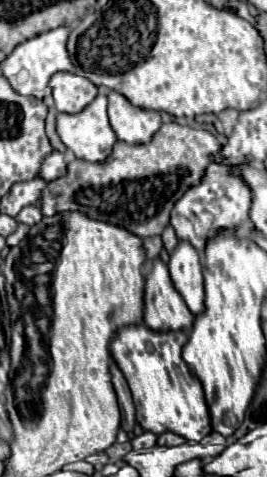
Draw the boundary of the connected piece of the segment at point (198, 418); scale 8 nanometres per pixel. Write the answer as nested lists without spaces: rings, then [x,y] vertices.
[[[129,325],[115,333],[109,349],[127,379],[141,429],[155,435],[171,431],[197,443],[211,433],[211,417],[203,385],[181,359],[181,347],[185,343],[187,335],[183,331],[151,331],[147,325]]]

